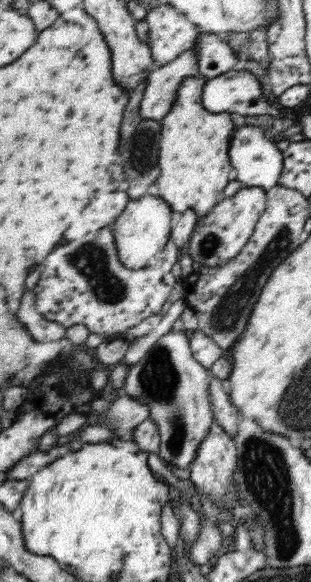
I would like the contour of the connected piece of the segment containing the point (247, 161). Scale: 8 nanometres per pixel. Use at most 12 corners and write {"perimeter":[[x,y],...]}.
{"perimeter":[[260,126],[234,127],[228,157],[243,187],[278,184],[282,152]]}

